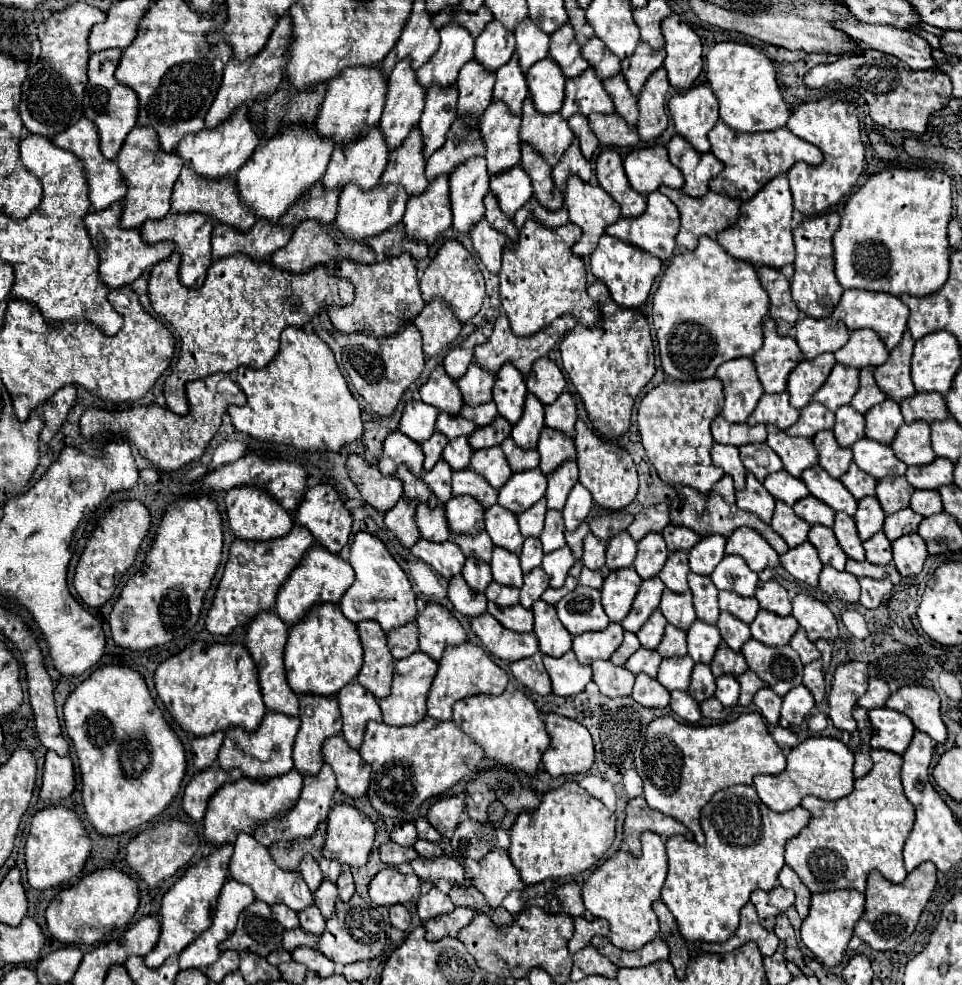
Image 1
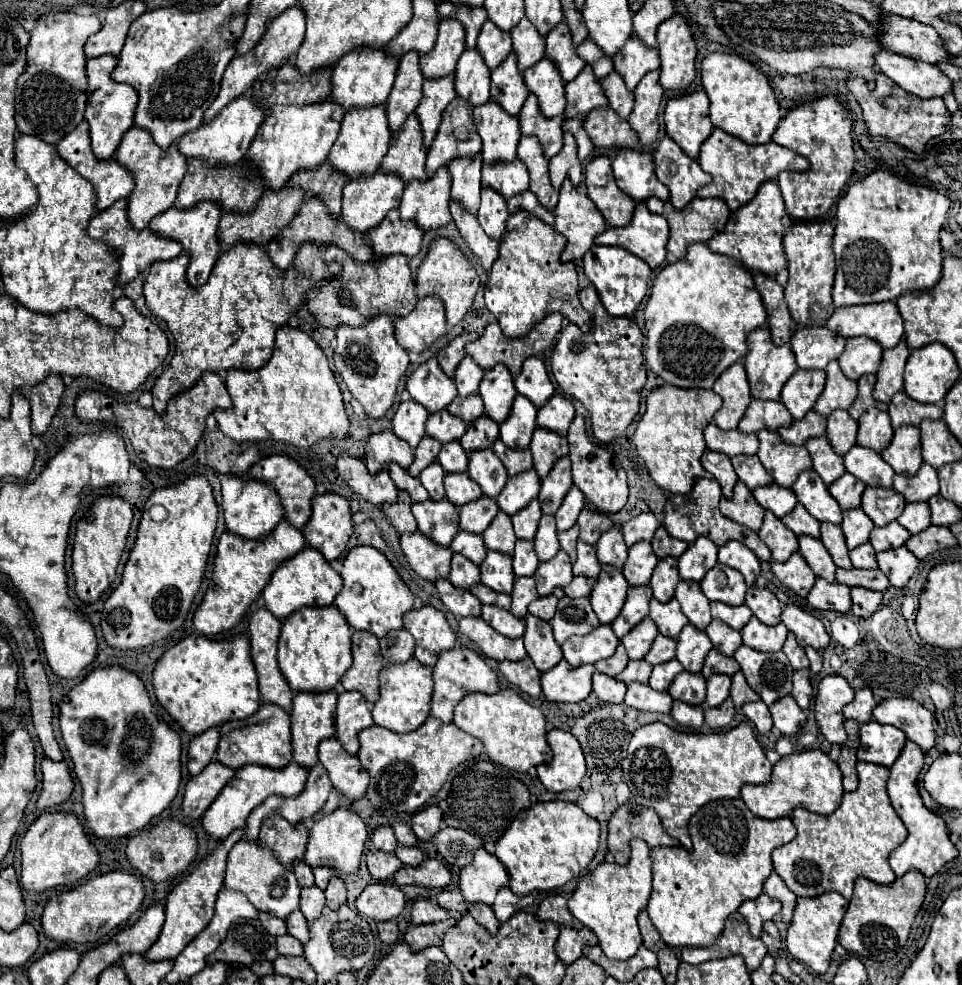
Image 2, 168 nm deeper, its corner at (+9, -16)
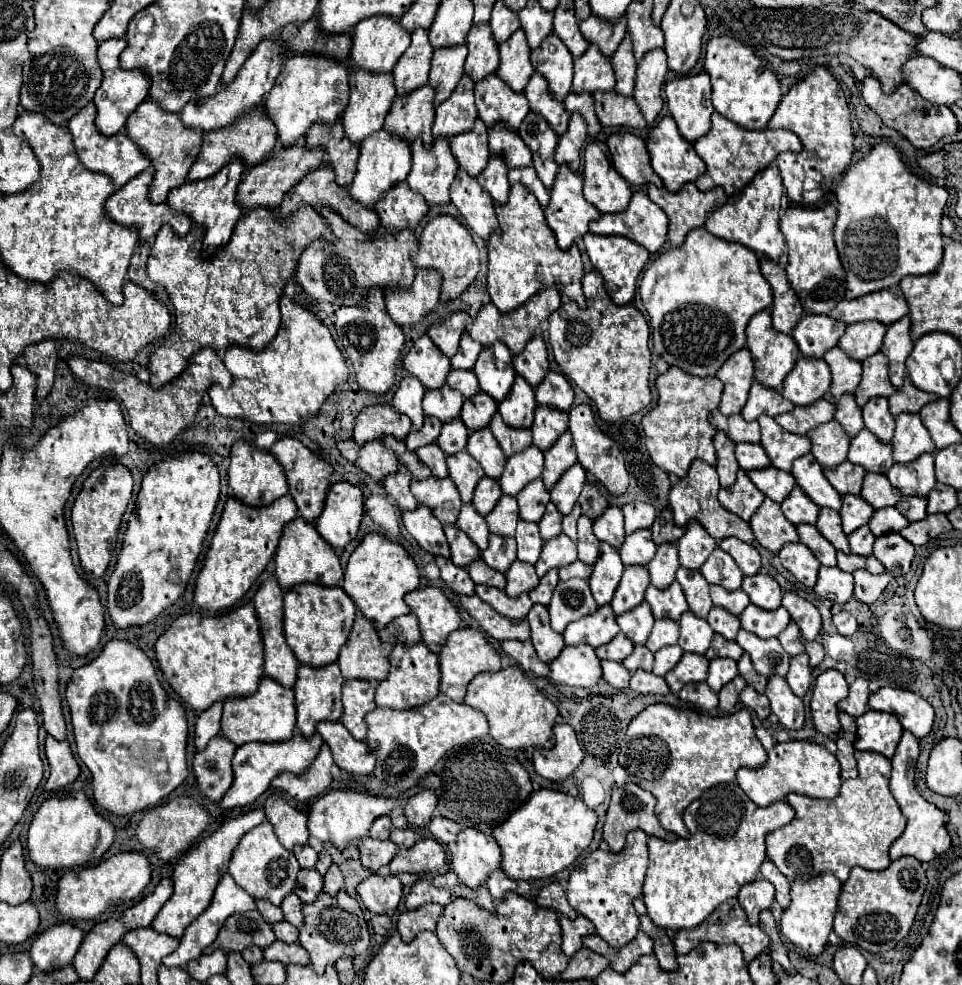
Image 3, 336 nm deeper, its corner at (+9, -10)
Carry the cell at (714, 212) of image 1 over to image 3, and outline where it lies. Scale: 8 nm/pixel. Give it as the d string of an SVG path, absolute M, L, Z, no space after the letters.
M693 182L685 184L681 192L669 192L667 188L647 186L647 196L669 216L669 242L681 246L689 230L703 228L713 210L719 210L727 196L721 188L701 192Z

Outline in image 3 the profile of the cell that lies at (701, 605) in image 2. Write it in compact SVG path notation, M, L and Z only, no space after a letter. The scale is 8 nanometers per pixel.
M679 568L677 570L677 582L681 584L681 588L685 592L689 610L699 618L707 618L713 604L709 598L709 584L705 582L703 574L699 570Z

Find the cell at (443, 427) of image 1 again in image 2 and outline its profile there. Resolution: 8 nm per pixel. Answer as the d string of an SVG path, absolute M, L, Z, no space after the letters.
M441 410L441 412L429 414L425 428L429 436L437 438L441 444L447 444L451 440L459 440L465 434L467 424L461 418L451 416L447 410Z

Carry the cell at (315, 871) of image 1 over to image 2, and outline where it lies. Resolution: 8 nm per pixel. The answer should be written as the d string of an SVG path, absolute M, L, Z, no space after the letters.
M299 860L295 866L293 866L293 872L297 876L297 882L299 886L313 886L315 880L313 880L313 870L309 864L305 864L303 860Z

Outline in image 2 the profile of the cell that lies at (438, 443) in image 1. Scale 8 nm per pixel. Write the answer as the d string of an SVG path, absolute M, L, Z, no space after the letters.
M425 436L425 438L419 442L419 446L413 450L413 462L411 462L411 466L407 468L407 472L409 472L411 476L419 476L419 472L421 472L423 468L427 468L427 464L431 464L431 462L437 460L439 450L441 450L441 444L439 444L437 440L433 440L431 436Z

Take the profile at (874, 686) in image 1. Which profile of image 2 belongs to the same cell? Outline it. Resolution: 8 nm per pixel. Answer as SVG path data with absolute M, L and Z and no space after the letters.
M861 688L855 692L855 698L853 702L849 702L845 708L843 708L843 716L845 718L853 718L857 720L859 724L865 724L871 720L871 712L875 708L875 700L873 700L873 694L869 688Z

